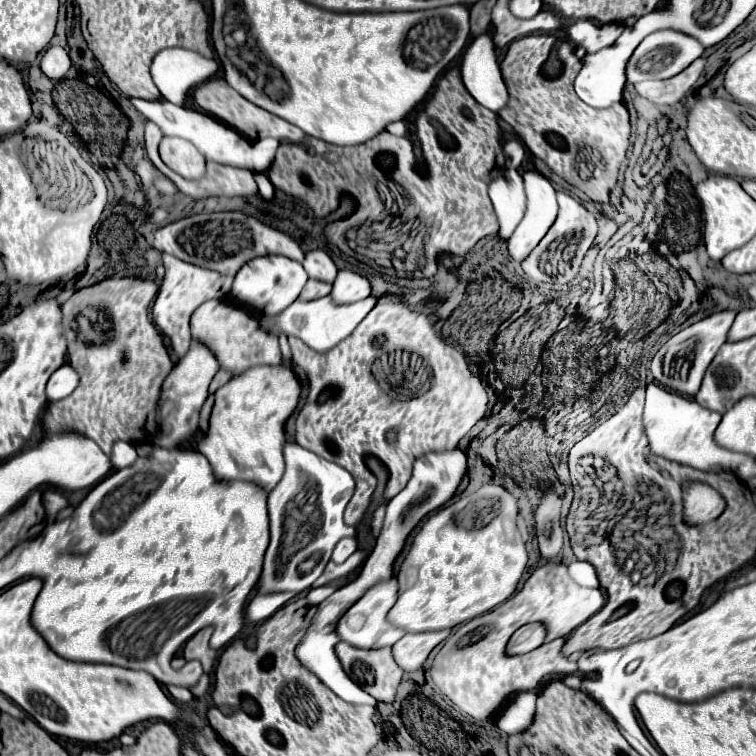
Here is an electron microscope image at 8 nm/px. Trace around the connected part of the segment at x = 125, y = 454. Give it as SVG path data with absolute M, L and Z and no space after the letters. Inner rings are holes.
M115 442L113 450L111 450L111 464L115 470L127 468L137 460L137 452L133 448L133 444L127 442Z

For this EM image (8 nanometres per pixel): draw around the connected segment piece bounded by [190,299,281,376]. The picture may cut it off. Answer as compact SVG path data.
M211 299L195 310L190 320L191 334L207 344L211 352L219 358L221 368L233 370L235 376L247 370L249 366L261 364L281 364L279 342L273 334L265 334L257 320L249 316L245 310L231 306L221 300Z

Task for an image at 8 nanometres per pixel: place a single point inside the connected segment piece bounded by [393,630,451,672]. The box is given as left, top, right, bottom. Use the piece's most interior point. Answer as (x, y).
(411, 651)

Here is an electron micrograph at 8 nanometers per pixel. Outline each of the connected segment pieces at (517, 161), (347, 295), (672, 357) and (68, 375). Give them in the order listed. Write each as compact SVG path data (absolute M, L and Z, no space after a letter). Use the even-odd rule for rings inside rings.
M519 140L505 142L505 154L509 158L509 168L518 169L525 158L525 148Z
M341 270L337 280L333 282L331 298L337 304L351 304L367 298L369 294L371 294L371 284L365 276L351 270Z
M723 310L723 312L717 312L717 314L703 318L695 324L687 326L679 334L675 334L651 360L651 372L655 370L653 378L665 388L671 388L671 390L685 394L685 396L695 396L701 386L701 380L703 380L707 366L715 358L721 344L727 340L727 332L735 320L735 314L737 314L735 310Z
M63 364L47 382L49 402L67 398L77 388L77 384L79 384L79 374L69 364Z

